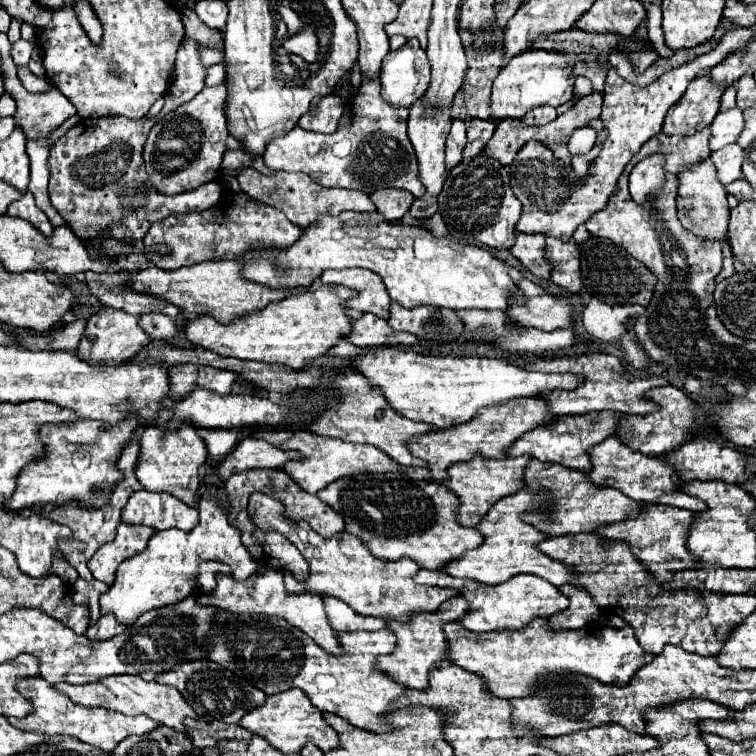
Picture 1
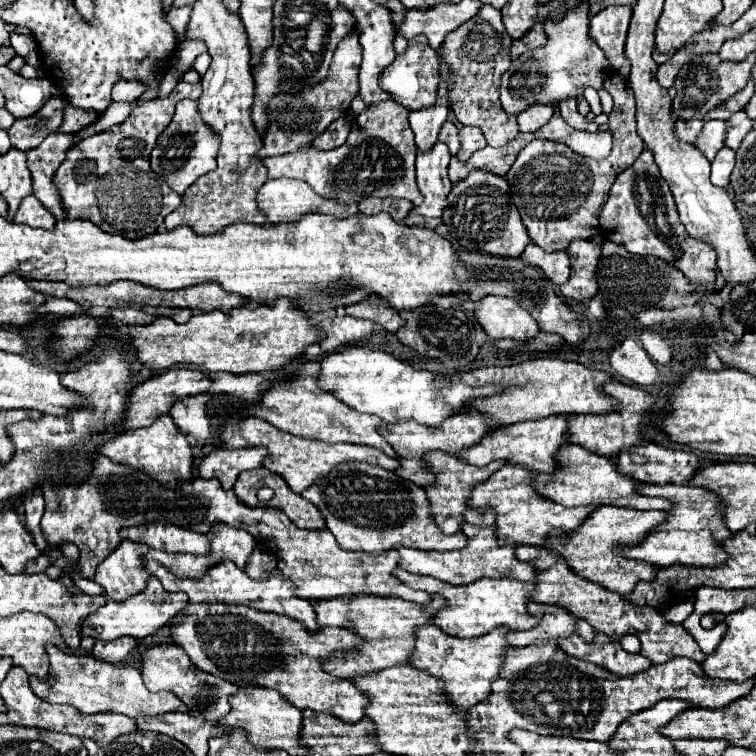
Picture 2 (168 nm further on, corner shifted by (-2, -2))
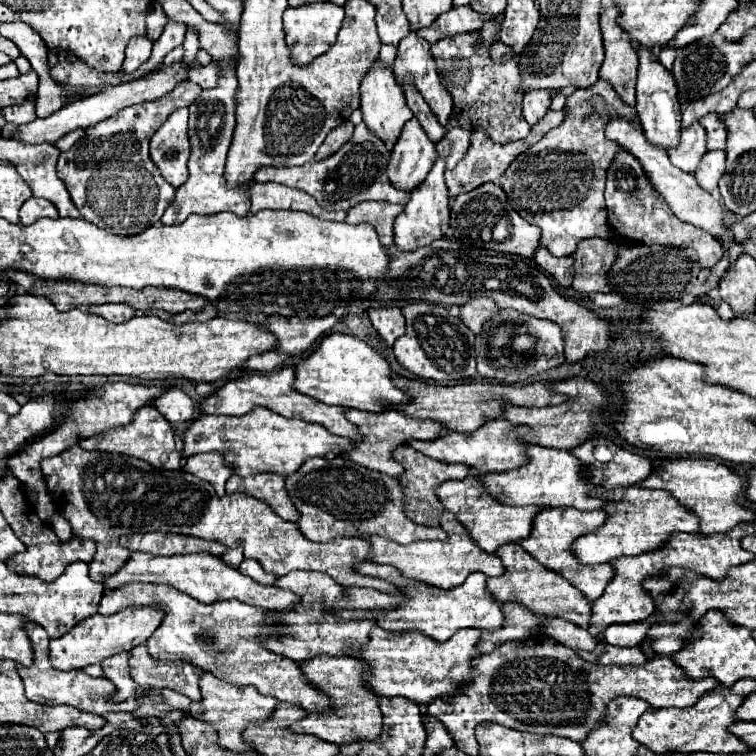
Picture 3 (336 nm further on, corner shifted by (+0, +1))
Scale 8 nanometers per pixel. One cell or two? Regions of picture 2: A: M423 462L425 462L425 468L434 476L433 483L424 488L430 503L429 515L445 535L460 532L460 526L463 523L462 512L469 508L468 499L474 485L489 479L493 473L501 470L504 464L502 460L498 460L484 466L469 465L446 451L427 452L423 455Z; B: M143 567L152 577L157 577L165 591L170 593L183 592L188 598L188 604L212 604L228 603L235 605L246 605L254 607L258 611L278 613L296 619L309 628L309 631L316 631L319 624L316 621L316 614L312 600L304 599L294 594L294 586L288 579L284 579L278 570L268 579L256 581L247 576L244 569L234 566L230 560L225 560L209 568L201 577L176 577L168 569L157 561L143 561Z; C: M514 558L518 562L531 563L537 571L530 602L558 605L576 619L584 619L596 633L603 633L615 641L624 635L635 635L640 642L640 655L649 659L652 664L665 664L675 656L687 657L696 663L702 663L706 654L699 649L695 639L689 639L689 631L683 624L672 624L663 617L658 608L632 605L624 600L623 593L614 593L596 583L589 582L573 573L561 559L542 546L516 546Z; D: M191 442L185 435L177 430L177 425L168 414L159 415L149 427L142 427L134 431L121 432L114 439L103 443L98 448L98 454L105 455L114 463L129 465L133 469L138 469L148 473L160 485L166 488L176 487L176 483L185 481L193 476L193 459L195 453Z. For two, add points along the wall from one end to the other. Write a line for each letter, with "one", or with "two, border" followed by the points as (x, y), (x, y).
A: one
B: one
C: one
D: one

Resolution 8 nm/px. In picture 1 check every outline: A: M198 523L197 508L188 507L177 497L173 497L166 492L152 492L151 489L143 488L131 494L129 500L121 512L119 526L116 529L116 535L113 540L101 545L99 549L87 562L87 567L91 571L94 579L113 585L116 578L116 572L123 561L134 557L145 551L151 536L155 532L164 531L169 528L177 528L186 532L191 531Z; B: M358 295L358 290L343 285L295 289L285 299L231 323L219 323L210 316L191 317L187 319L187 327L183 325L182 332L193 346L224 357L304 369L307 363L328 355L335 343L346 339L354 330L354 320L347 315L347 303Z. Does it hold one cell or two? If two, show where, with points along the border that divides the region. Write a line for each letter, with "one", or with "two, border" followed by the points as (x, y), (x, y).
A: two, border (120, 522), (147, 524), (156, 531)
B: one

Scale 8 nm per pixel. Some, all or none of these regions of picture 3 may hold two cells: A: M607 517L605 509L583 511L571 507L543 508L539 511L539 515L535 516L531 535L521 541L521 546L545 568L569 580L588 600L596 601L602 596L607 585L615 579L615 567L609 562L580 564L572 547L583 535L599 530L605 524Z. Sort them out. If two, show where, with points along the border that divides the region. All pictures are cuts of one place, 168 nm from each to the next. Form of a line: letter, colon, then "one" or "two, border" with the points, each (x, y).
A: one

